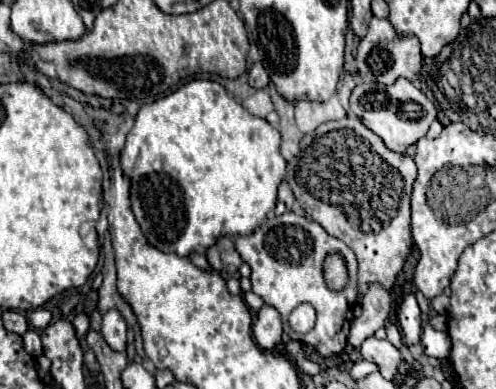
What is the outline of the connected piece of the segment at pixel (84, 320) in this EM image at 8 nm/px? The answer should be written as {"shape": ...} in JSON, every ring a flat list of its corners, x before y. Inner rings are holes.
{"shape":[[85,313,77,315,77,317,73,319,73,327,75,327,77,337,79,337,79,339,83,339,83,337,87,335,87,329,89,329,89,317,87,317]]}

